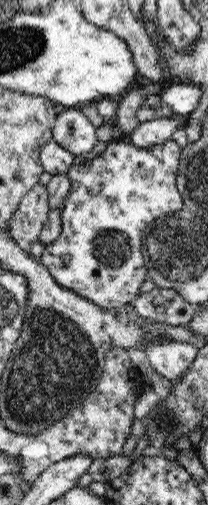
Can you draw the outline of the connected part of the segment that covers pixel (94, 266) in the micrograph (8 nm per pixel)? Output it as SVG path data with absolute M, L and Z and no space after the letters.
M172 138L167 139L161 145L156 145L149 149L138 149L136 146L132 145L130 141L109 142L107 149L102 151L100 155L96 155L96 158L89 164L89 166L85 166L82 162L81 164L72 165L72 167L70 167L68 178L70 178L70 184L72 187L70 187L70 193L65 197L63 207L61 208L62 232L54 242L45 246L40 259L42 265L45 265L51 273L51 276L54 277L58 286L62 286L62 288L66 288L66 290L70 290L70 292L74 292L78 294L78 296L83 297L92 303L98 304L100 307L112 311L123 309L126 303L132 304L132 301L140 295L142 284L148 279L148 268L145 266L142 250L142 247L144 246L143 236L145 230L156 219L158 219L158 217L184 209L182 196L180 192L178 192L178 188L176 188L176 181L178 181L178 167L180 165L182 152L183 149L181 146Z

